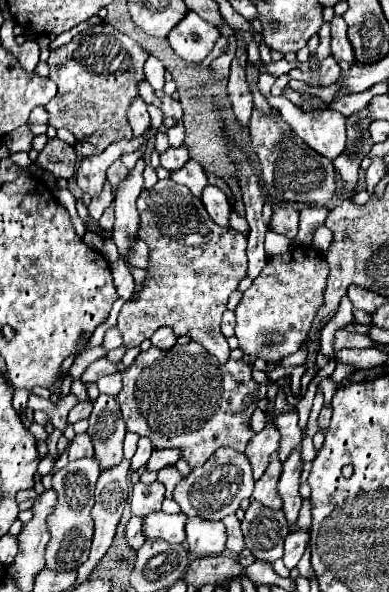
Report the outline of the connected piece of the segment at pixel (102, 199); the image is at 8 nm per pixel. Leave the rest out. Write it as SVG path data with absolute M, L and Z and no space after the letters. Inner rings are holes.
M105 181L105 185L103 185L103 193L99 195L99 197L95 197L95 199L91 199L91 203L89 203L89 215L93 217L93 221L97 223L99 221L99 217L101 217L101 213L109 207L113 203L113 193L111 193L111 183L109 181Z

